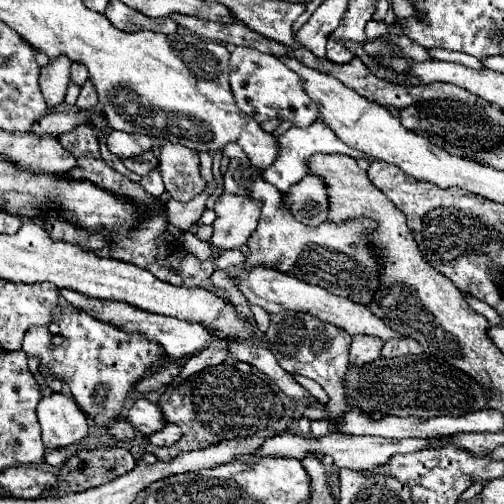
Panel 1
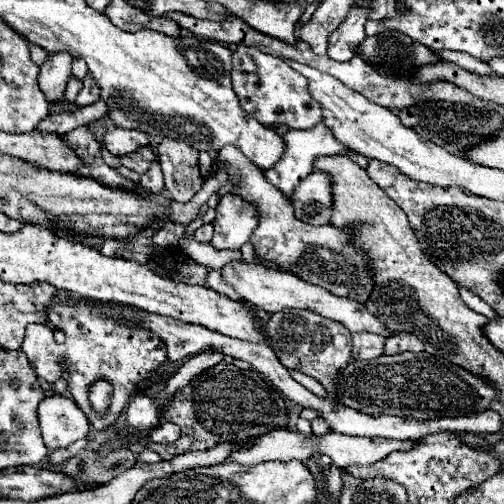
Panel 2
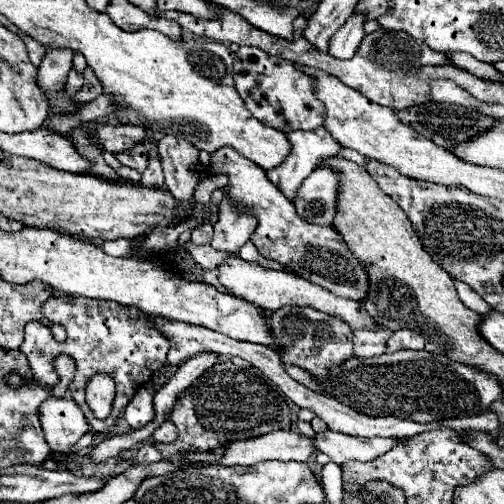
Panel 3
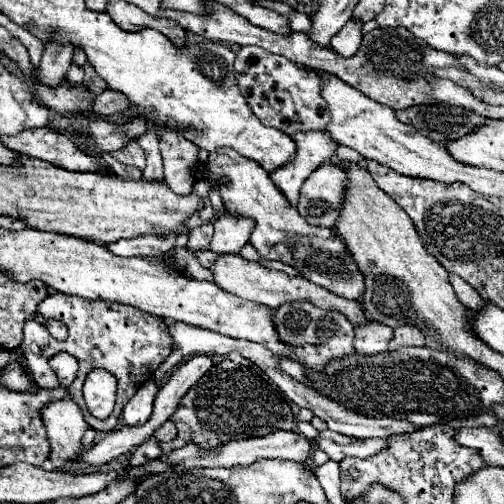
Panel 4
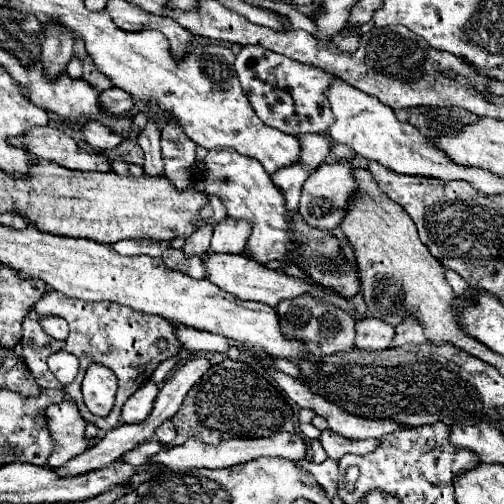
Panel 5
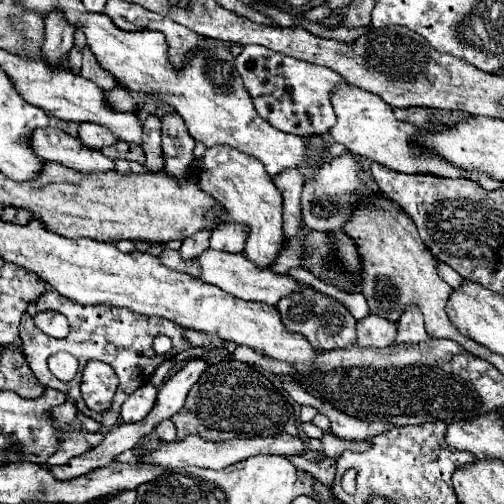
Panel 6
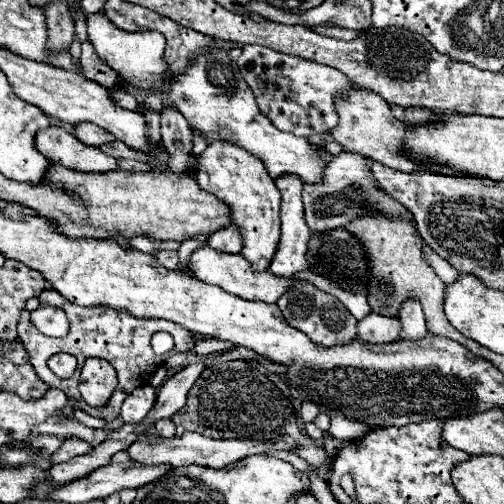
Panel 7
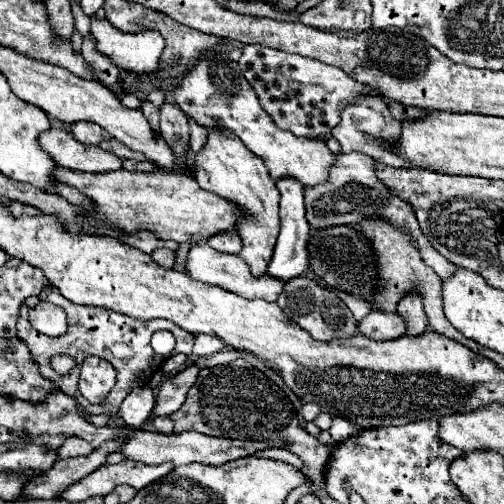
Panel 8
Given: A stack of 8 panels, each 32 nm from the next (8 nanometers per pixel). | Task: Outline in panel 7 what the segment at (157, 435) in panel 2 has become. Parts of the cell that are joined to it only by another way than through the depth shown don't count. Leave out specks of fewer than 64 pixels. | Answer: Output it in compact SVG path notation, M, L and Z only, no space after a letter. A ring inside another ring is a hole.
M162 418L154 424L154 432L164 436L164 438L172 438L176 434L176 428L174 428L174 422L170 418Z

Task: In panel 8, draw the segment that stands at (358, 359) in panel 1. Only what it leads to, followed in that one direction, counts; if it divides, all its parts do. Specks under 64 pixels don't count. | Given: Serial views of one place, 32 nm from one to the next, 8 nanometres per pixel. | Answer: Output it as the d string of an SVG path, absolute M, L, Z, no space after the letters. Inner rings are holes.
M372 310L358 326L364 336L374 340L392 340L406 332L406 320L398 312L380 312Z

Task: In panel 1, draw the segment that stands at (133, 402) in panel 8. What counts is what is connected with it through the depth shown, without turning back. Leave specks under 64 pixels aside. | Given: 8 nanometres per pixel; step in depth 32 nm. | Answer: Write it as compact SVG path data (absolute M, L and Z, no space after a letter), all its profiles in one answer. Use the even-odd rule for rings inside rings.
M138 398L130 410L128 410L128 422L142 434L150 436L156 430L164 428L164 416L162 410L158 408L158 404L150 402L148 398Z

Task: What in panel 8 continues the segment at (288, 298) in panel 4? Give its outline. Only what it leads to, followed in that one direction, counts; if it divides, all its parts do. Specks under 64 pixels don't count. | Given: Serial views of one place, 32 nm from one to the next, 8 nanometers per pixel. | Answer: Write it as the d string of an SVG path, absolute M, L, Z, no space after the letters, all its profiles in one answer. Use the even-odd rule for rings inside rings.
M208 242L206 244L198 244L198 246L192 246L188 250L186 272L194 280L208 282L208 284L218 284L218 286L228 288L230 292L236 292L238 296L244 296L244 298L264 298L264 300L272 300L274 302L276 296L282 292L282 286L284 286L282 280L272 280L268 274L254 278L250 274L248 264L244 264L244 260L240 260L240 256L216 252Z

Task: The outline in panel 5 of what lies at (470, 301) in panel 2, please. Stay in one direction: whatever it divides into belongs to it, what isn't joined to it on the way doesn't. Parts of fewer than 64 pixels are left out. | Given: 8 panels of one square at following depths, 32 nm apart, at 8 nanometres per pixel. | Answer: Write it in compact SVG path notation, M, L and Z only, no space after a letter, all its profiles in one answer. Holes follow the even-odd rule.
M444 268L444 278L446 278L446 282L454 288L454 292L464 292L464 286L468 286L466 282L464 282L464 278L460 278L456 272L452 272L450 268Z

